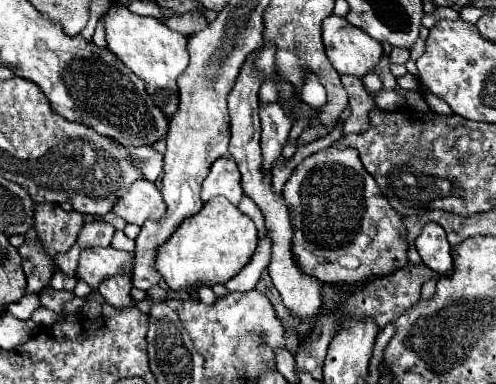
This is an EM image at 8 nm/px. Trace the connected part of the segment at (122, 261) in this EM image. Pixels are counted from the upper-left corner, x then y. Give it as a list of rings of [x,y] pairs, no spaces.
[[[86,247],[80,253],[76,277],[84,279],[84,283],[88,283],[96,293],[98,285],[104,279],[108,279],[110,275],[116,275],[118,271],[122,271],[122,267],[132,269],[132,261],[134,261],[134,255],[126,251],[118,251],[112,247]]]

